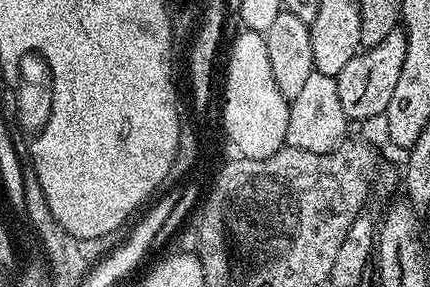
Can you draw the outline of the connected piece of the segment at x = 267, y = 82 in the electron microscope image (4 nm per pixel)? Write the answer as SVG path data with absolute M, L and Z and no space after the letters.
M247 28L241 32L232 41L232 50L228 53L228 75L222 83L228 86L228 129L240 145L239 156L257 161L285 148L290 101L282 95L282 91L278 91L278 83L274 83L263 32Z

